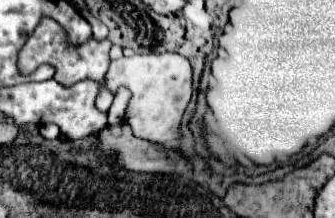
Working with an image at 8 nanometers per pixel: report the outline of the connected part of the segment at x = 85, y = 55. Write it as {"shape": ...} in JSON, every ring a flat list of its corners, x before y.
{"shape":[[42,18,42,22,36,26,34,34,28,38,24,48,20,50,20,72,32,72,32,70,36,70,38,64,46,62,46,64,56,68,54,80,60,82,62,86,72,86,74,82,84,80,84,78,96,80,100,84,100,94,96,98,96,108,110,108,112,98,114,98,106,88,106,72,108,72,108,66,110,66,110,54,108,54,110,46,112,46,112,42,108,38,106,40,96,40,94,36,90,36,88,42,84,42,80,46,70,44,66,34,64,34,64,28,54,18]]}

